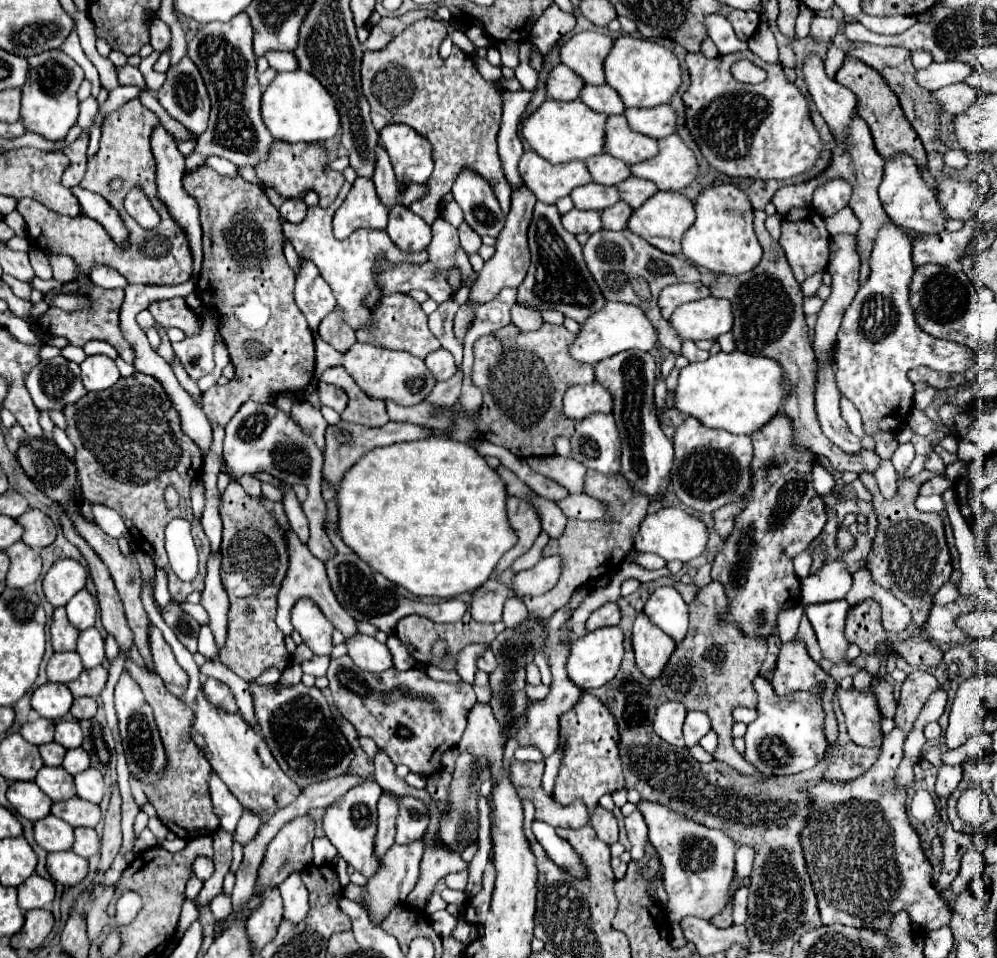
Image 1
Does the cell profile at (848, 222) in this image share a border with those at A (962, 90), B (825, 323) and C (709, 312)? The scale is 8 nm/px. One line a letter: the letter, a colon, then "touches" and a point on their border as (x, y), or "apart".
A: apart
B: touches (843, 233)
C: apart

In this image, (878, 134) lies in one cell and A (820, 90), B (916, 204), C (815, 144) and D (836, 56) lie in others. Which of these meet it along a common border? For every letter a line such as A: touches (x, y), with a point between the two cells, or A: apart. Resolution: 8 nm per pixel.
A: touches (850, 91)
B: touches (910, 157)
C: apart
D: touches (840, 67)

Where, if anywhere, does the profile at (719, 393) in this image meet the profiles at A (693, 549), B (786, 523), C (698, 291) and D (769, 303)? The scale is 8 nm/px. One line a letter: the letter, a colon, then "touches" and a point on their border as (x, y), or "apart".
A: apart
B: touches (766, 422)
C: apart
D: touches (764, 357)

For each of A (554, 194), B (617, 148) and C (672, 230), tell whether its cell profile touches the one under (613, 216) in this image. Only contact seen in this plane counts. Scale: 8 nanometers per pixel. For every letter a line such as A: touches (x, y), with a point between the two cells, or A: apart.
A: apart
B: apart
C: touches (628, 218)

